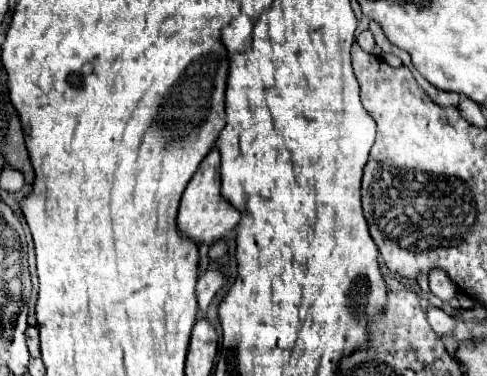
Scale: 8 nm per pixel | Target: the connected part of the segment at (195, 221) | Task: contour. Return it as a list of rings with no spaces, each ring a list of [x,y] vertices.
[[[213,148],[205,156],[205,160],[197,168],[197,172],[193,174],[193,178],[191,178],[189,186],[185,188],[183,198],[181,198],[181,206],[179,206],[179,228],[181,228],[183,234],[187,234],[189,238],[193,238],[195,242],[213,244],[213,242],[221,240],[229,230],[233,230],[239,224],[239,220],[241,220],[241,212],[235,210],[235,206],[231,206],[221,196],[219,162],[221,162],[221,154],[219,154],[217,148]]]

